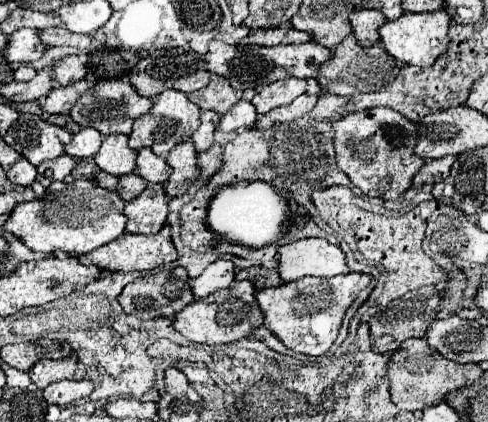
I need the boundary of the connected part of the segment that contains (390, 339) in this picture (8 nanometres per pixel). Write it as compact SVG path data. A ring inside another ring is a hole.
M423 286L421 290L407 292L403 298L393 300L387 310L381 314L377 312L375 316L369 318L369 328L371 328L371 350L385 354L385 352L395 352L403 340L407 338L423 338L425 332L429 330L431 322L435 320L435 314L439 310L441 302L441 292L435 286Z

